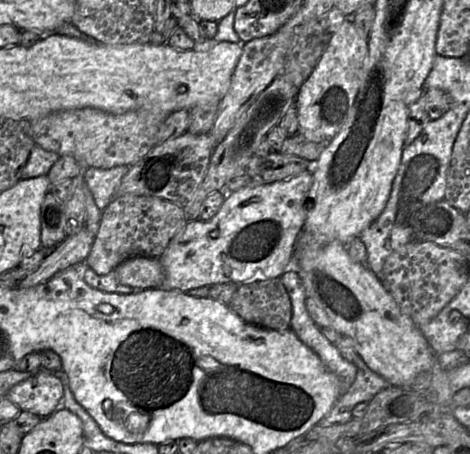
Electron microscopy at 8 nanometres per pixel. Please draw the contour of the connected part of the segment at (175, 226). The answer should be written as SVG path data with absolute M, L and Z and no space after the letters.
M131 194L114 196L102 211L99 231L85 261L98 275L107 275L135 256L159 258L186 223L184 207L172 201Z

